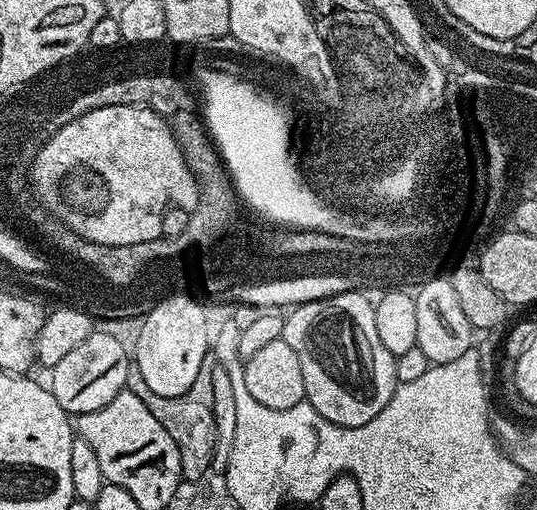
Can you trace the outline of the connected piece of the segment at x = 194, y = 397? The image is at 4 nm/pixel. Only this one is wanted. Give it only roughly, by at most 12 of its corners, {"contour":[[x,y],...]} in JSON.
{"contour":[[131,366],[136,393],[180,449],[183,480],[211,474],[213,367],[180,397],[160,397]]}

